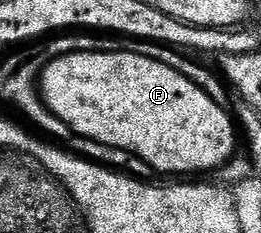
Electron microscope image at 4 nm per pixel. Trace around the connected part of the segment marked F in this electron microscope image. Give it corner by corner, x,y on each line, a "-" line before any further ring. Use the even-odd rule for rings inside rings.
75,51
73,53
63,53
55,56
55,61
47,60
40,70
42,76
42,89
40,88
40,96
43,105
49,109
52,115
56,115
66,124
71,134
76,137
83,137
89,141
95,141
101,145
108,147
116,147
120,151
128,151
132,155
136,155
144,163
148,163
154,168
155,174
162,173
206,173
217,171
235,156
234,137
236,141
236,126
234,118
227,113
224,107
220,107
194,82
193,76
181,73
178,69
173,69
170,65
165,65
162,61
157,61
154,57
145,57
142,53
82,53
83,51

